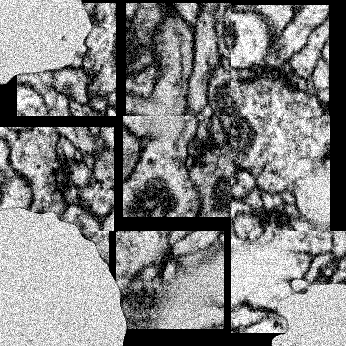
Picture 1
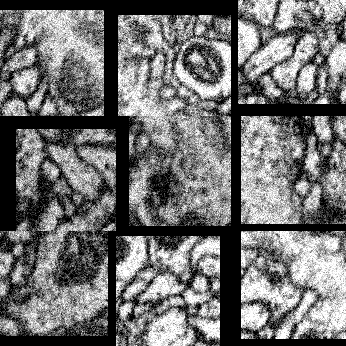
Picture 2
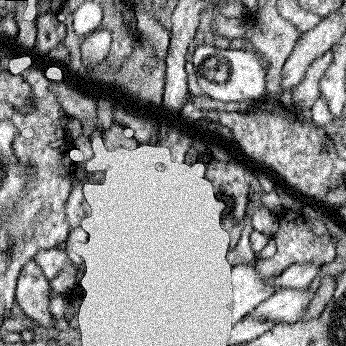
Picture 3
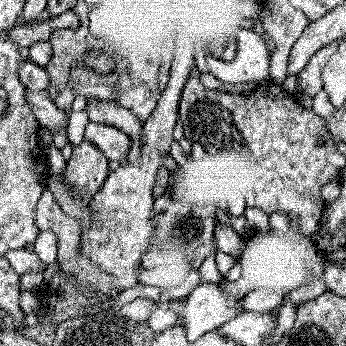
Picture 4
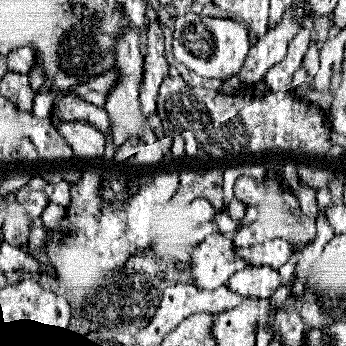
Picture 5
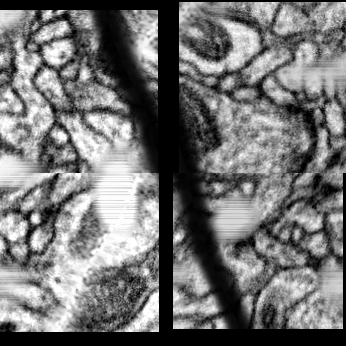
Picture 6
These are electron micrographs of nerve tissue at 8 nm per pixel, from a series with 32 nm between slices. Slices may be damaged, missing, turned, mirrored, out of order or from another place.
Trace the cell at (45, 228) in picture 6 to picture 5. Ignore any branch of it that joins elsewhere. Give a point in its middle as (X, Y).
(53, 214)

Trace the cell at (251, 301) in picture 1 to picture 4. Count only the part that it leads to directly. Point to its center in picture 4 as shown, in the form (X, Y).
(253, 331)

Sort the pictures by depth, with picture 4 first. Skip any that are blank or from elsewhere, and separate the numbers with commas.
4, 3, 1, 5, 2, 6

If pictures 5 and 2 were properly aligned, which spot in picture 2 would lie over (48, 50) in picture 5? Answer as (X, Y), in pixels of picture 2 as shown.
(51, 73)

